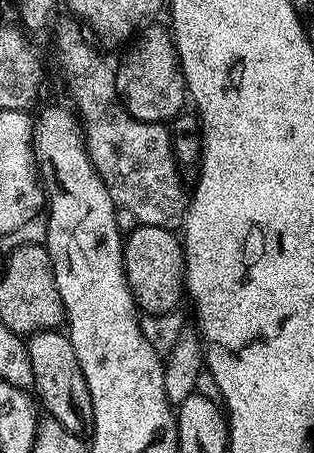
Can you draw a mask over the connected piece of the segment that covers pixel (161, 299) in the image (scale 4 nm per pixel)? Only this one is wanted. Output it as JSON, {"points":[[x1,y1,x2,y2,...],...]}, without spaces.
{"points":[[139,225,125,235,122,263,126,279,134,297,134,304,142,314,166,314,179,309,186,288,186,251,181,237,165,226]]}

